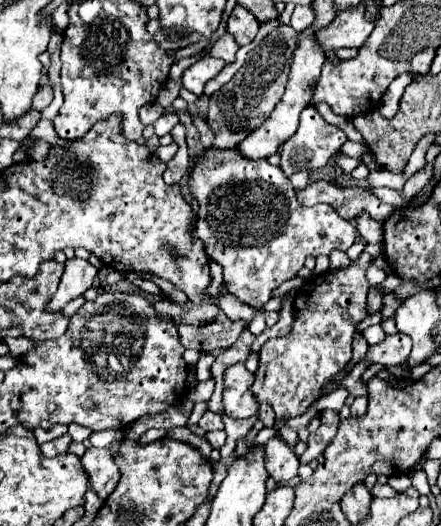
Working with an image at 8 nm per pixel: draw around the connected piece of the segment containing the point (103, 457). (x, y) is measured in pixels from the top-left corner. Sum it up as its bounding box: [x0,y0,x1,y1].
[82,446,120,500]

